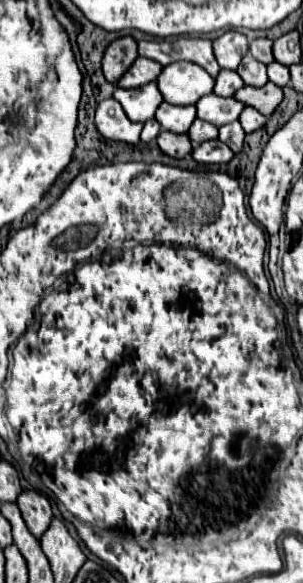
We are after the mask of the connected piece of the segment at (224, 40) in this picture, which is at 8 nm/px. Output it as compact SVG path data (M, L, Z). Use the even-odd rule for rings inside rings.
M230 30L214 40L214 56L220 68L236 70L246 54L248 54L248 38L236 30Z

